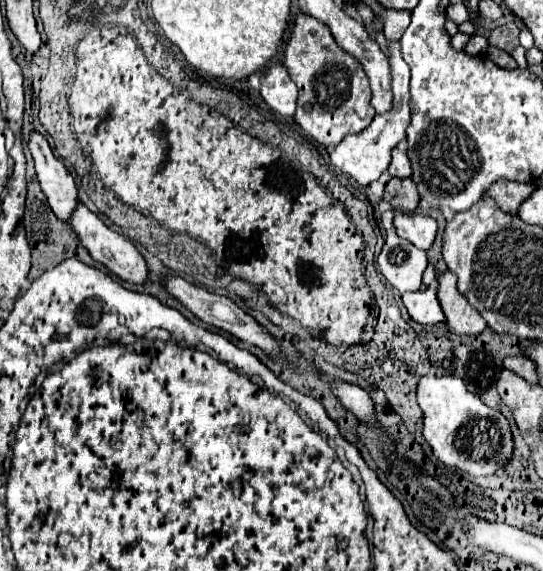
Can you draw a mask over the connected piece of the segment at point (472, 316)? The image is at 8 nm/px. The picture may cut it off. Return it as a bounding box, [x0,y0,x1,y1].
[438,269,486,335]

